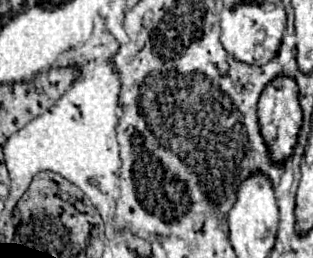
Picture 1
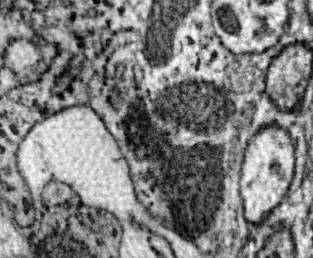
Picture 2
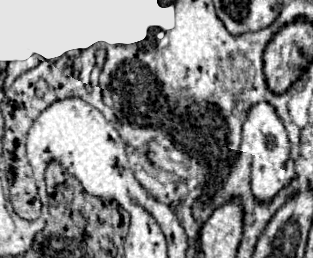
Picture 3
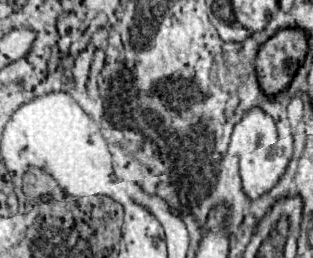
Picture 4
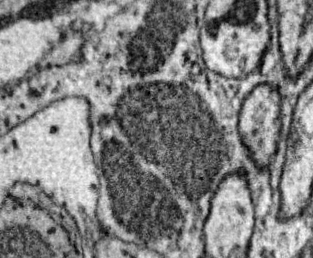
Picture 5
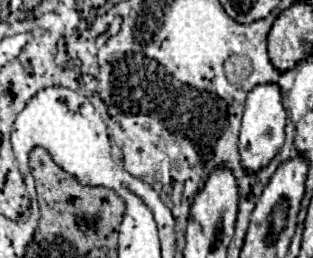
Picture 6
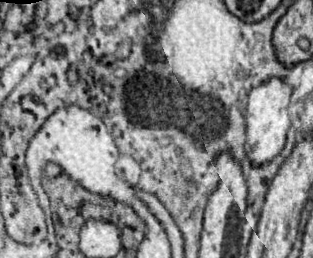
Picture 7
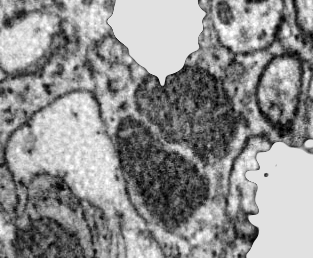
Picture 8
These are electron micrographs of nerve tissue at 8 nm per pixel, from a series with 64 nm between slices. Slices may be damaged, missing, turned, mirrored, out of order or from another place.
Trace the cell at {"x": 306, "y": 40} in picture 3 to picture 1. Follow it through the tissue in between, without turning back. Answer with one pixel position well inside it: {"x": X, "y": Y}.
{"x": 281, "y": 116}

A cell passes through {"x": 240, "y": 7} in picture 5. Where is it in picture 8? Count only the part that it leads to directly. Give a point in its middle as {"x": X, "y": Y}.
{"x": 247, "y": 10}

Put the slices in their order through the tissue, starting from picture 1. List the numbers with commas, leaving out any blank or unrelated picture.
1, 5, 8, 2, 4, 3, 6, 7

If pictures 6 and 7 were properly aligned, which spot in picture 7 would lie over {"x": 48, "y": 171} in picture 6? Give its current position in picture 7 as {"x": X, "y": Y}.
{"x": 60, "y": 192}

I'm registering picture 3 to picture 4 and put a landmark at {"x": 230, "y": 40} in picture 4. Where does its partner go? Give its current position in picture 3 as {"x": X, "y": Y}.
{"x": 235, "y": 41}

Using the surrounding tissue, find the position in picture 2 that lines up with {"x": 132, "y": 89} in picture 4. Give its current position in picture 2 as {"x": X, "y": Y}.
{"x": 149, "y": 100}

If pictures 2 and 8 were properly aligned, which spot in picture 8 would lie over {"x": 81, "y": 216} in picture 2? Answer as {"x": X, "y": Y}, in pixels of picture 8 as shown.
{"x": 72, "y": 207}

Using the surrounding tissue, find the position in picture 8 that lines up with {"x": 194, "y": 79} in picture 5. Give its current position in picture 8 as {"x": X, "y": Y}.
{"x": 209, "y": 64}

